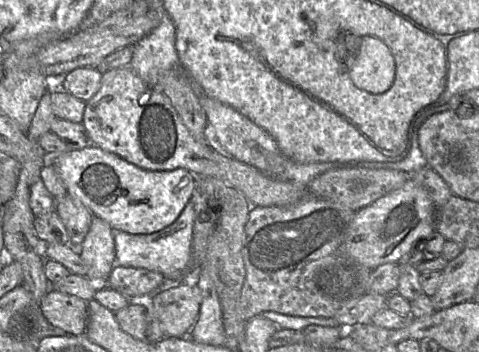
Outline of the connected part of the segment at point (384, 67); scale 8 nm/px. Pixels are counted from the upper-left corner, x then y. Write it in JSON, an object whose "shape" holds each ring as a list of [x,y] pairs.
{"shape":[[[374,36],[348,40],[348,72],[353,83],[372,94],[387,91],[395,78],[395,62],[387,45]]]}

